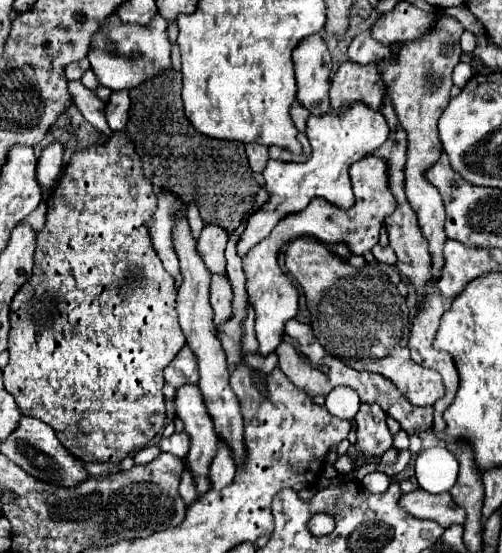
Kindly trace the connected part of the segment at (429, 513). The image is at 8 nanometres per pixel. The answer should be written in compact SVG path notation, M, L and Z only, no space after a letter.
M422 488L408 492L400 498L400 508L408 510L416 518L434 520L440 526L448 528L452 524L464 524L464 510L452 500L448 492L444 494L430 494Z

